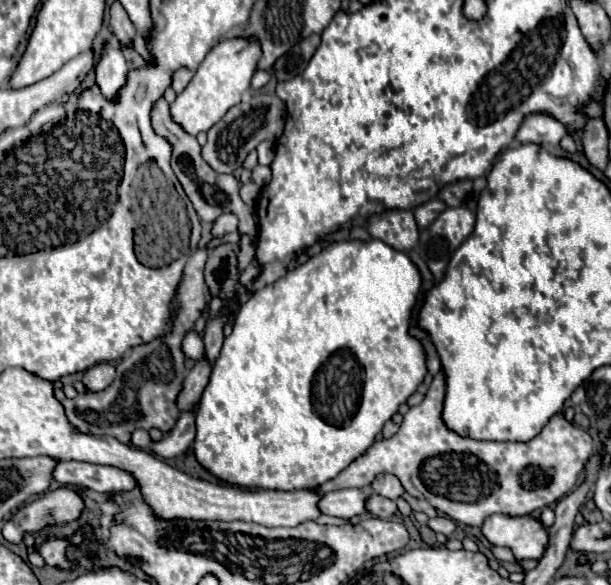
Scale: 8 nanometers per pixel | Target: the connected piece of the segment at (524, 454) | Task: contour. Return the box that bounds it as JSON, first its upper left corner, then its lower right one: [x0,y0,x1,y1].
[315,372,593,526]

